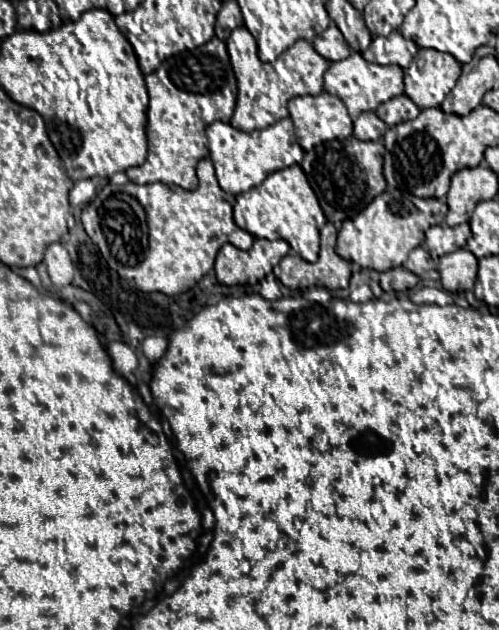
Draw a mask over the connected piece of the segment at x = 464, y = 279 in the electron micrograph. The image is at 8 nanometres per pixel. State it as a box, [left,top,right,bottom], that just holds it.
[437,248,477,292]

